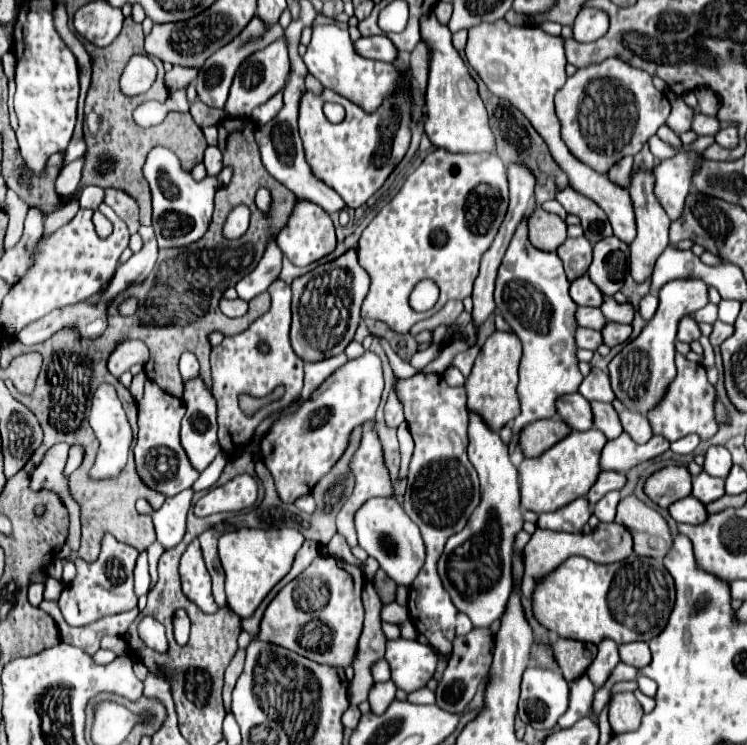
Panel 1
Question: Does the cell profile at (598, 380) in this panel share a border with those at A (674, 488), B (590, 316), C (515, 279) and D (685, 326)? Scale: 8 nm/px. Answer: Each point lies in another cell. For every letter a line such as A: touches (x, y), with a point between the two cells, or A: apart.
A: apart
B: apart
C: touches (580, 384)
D: apart

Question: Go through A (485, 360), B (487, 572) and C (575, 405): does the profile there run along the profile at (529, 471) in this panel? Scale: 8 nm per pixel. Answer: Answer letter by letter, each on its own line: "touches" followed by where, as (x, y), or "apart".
A: apart
B: touches (519, 489)
C: touches (581, 430)

